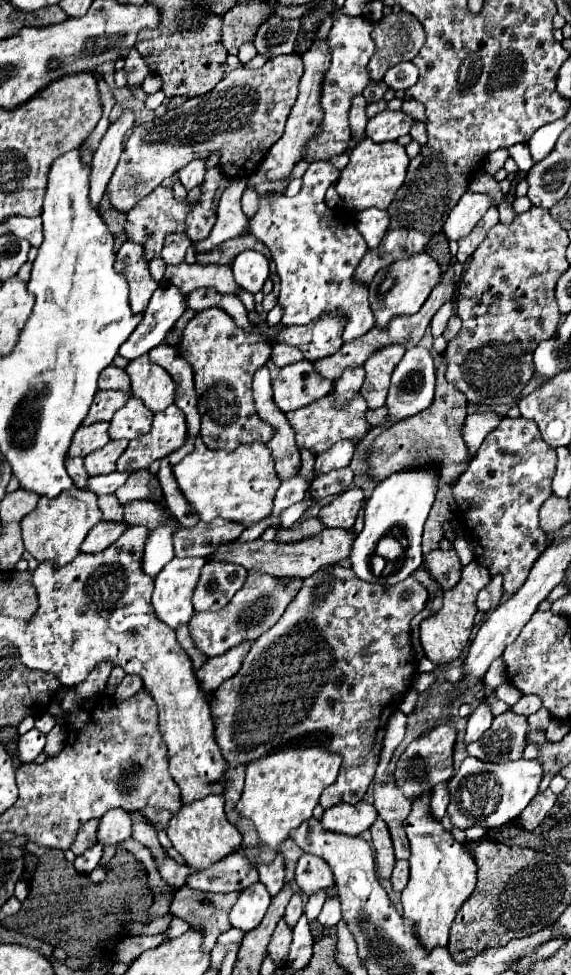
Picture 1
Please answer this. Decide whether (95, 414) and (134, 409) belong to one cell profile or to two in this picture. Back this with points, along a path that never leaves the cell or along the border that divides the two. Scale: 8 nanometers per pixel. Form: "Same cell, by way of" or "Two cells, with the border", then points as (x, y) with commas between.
Two cells, with the border (109, 422), (112, 420), (114, 413), (118, 411), (120, 407), (124, 407), (126, 401), (128, 400), (128, 397), (130, 397), (131, 394)

